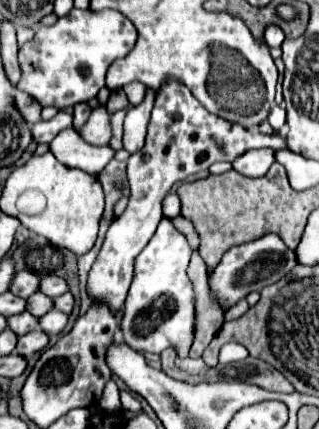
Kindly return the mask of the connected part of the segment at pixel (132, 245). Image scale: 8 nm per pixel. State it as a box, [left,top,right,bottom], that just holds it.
[87,80,287,314]

